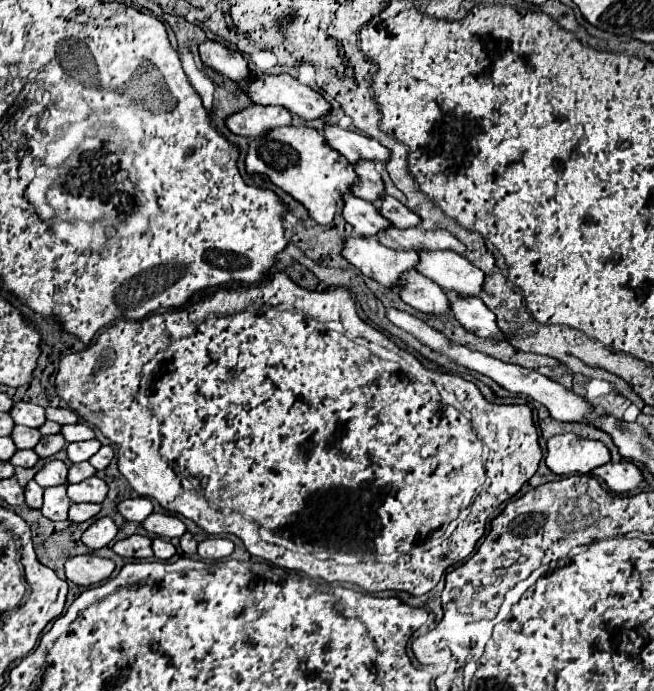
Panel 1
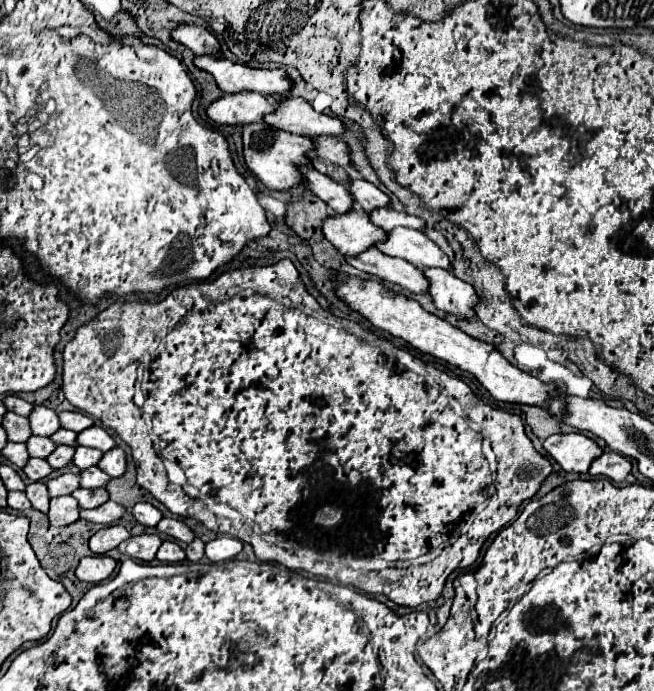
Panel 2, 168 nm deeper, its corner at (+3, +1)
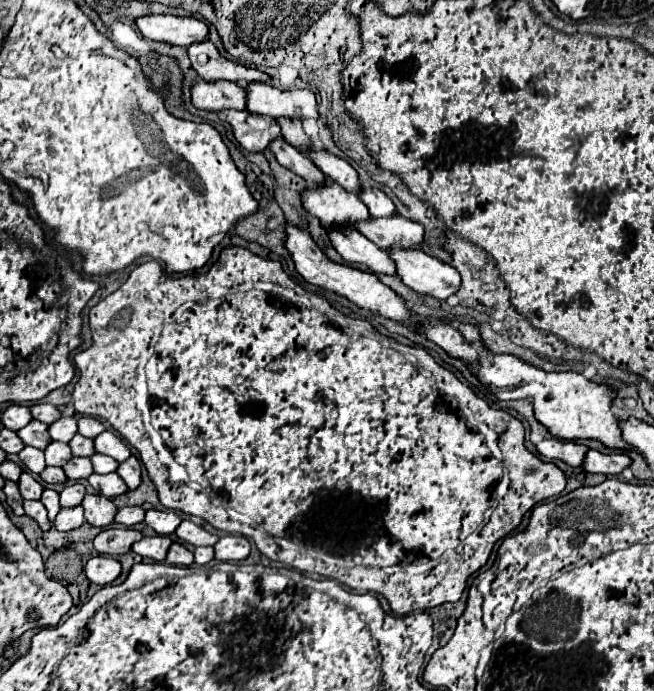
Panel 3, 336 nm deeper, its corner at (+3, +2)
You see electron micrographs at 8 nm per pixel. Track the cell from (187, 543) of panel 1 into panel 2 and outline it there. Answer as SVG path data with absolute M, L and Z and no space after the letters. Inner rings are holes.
M196 538L194 542L188 544L188 548L186 548L186 558L188 558L190 562L200 562L200 560L204 558L204 542L202 542L200 538Z

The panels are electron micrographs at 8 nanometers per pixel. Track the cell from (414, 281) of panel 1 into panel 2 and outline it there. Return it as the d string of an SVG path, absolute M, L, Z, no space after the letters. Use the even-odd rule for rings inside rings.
M368 248L358 256L346 258L346 262L362 272L368 272L382 282L394 282L414 294L426 294L428 282L424 282L424 274L410 262L402 258L392 258L382 254L378 248Z

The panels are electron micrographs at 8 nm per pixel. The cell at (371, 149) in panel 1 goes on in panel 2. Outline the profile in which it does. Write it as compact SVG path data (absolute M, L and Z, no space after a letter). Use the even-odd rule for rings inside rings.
M284 98L274 112L264 116L264 122L300 136L338 136L344 130L340 118L316 112L304 98Z

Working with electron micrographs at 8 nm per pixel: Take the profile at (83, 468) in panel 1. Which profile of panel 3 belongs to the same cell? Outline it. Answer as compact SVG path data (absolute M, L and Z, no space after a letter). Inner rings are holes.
M92 473L92 477L88 477L88 483L92 485L92 489L96 493L102 493L106 497L116 497L116 495L122 495L128 491L124 481L116 473L106 473L106 475Z

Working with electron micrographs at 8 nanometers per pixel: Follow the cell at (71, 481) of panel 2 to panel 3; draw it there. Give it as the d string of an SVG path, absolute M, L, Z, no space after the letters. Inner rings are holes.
M72 483L72 485L66 485L62 491L60 491L60 505L62 507L74 507L74 505L80 505L82 503L82 497L86 495L86 487L82 483Z

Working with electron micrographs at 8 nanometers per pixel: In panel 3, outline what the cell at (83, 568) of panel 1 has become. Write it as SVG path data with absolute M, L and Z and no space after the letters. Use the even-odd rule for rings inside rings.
M96 555L96 557L88 559L88 563L84 567L88 581L98 583L98 585L110 585L120 575L120 571L122 571L120 561L110 555Z

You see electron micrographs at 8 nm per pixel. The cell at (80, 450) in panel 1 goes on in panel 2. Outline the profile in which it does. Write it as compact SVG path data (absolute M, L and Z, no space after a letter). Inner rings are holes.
M78 446L78 448L76 448L76 454L74 454L74 464L76 464L80 470L88 470L88 468L92 468L92 466L98 466L100 458L102 458L102 452L100 452L100 450Z

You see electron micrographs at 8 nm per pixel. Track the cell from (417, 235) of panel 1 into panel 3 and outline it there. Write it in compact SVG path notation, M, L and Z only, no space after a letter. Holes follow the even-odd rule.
M362 189L362 201L366 203L372 217L392 217L396 215L396 207L390 197L386 197L378 189Z

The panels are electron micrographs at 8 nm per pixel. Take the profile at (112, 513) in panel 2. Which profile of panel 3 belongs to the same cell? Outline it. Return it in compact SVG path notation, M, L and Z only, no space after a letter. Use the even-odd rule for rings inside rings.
M122 507L116 511L116 517L114 517L114 523L124 525L124 527L130 527L130 525L136 525L142 521L144 521L144 509L142 507Z

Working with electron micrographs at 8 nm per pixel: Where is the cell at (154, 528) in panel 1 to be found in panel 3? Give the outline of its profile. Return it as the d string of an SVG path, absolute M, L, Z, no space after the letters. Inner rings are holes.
M184 519L184 521L178 525L178 529L174 531L174 535L176 535L180 541L190 543L190 545L194 545L194 547L200 547L200 545L214 545L214 543L218 541L216 535L212 535L212 533L208 533L206 529L194 525L194 523L188 521L188 519Z

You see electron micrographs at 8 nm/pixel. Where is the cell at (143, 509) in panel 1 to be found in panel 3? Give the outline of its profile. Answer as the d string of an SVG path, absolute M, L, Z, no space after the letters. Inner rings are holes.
M150 509L144 515L144 523L150 525L156 533L160 535L170 535L176 531L176 527L180 525L180 517L174 511L158 511L158 509Z

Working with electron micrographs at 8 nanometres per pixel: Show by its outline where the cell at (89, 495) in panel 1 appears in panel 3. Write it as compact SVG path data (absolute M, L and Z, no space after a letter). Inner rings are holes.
M88 493L82 499L82 507L84 507L84 517L86 517L86 521L90 525L96 525L96 527L112 525L112 517L116 513L116 505L108 497Z

